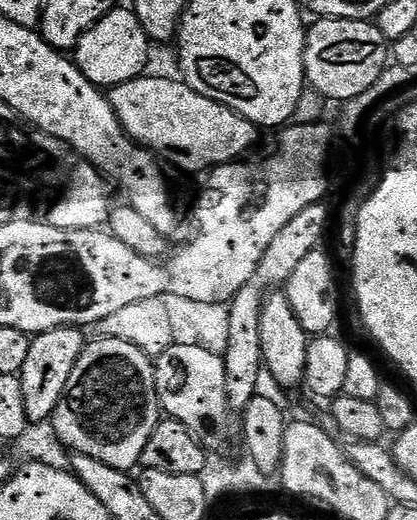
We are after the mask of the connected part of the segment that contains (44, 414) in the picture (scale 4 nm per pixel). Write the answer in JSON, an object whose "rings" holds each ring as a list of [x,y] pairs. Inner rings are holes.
{"rings":[[[58,327],[32,338],[29,353],[25,357],[25,365],[19,371],[21,389],[25,393],[25,413],[28,424],[43,423],[52,418],[65,393],[65,385],[69,381],[69,373],[73,373],[73,365],[81,357],[85,346],[84,332],[77,327]]]}

